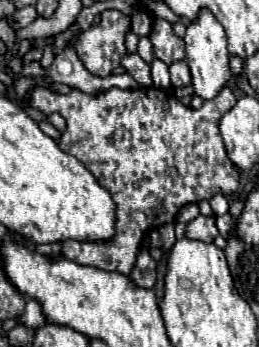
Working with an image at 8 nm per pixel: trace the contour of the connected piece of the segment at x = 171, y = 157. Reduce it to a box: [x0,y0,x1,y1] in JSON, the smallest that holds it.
[29,86,239,276]

